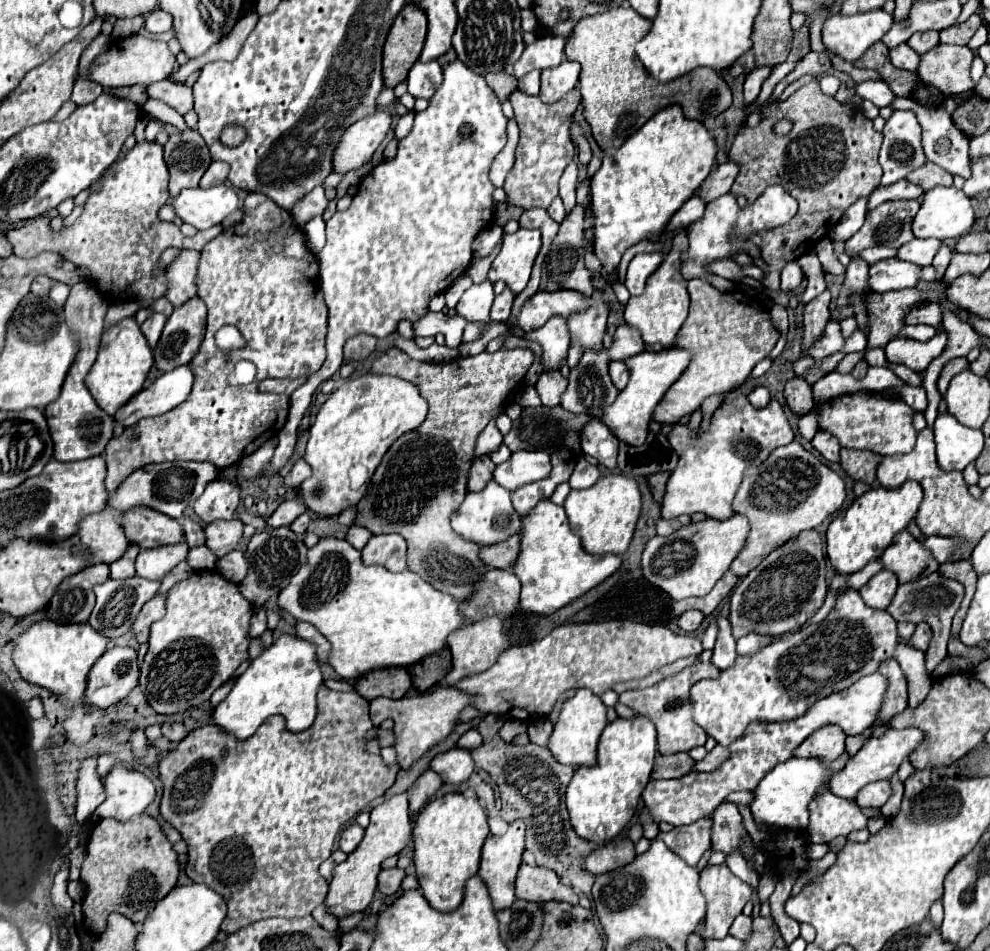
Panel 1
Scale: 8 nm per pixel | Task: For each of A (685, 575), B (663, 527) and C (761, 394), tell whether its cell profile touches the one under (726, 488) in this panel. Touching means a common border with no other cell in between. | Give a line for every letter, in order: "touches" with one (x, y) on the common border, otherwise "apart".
A: touches (720, 520)
B: touches (676, 517)
C: touches (755, 406)

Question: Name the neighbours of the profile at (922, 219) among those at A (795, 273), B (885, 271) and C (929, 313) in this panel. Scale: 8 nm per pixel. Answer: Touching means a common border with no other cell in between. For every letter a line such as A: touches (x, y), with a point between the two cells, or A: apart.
A: apart
B: apart
C: apart

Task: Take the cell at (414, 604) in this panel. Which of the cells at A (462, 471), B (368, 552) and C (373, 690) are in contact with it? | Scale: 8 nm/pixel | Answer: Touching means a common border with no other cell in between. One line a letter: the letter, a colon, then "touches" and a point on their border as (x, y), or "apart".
A: touches (432, 585)
B: touches (380, 564)
C: touches (380, 668)

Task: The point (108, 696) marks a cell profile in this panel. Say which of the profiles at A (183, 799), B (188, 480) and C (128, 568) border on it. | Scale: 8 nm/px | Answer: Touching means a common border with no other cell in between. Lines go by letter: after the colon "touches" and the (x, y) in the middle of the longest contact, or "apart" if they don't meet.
A: apart
B: apart
C: apart

